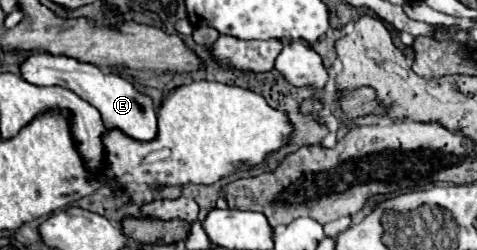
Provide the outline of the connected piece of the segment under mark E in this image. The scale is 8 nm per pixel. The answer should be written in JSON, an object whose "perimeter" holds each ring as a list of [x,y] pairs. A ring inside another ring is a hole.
{"perimeter":[[[38,51],[28,55],[20,63],[20,77],[32,85],[58,85],[58,87],[66,87],[74,91],[76,95],[80,95],[82,99],[86,99],[90,105],[94,105],[100,111],[104,125],[108,129],[112,127],[124,129],[124,133],[140,141],[148,141],[156,135],[156,111],[154,111],[152,99],[108,67],[82,63],[66,55],[52,55],[46,51]]]}

